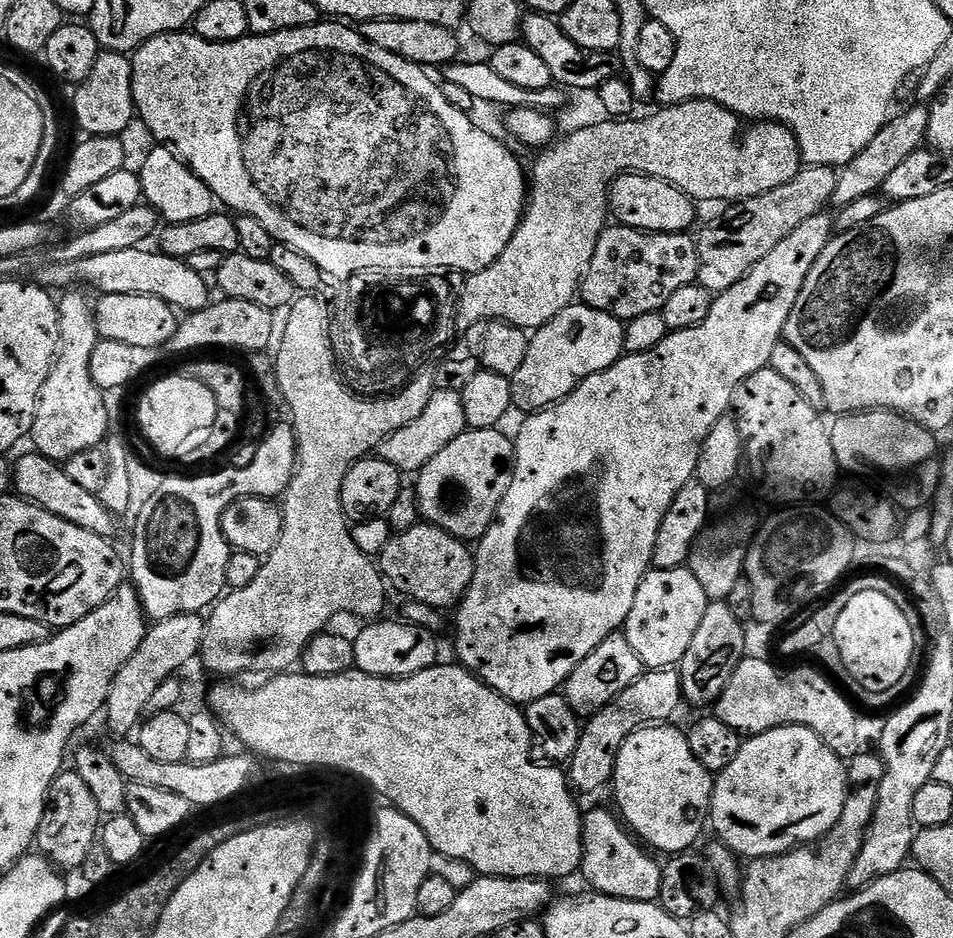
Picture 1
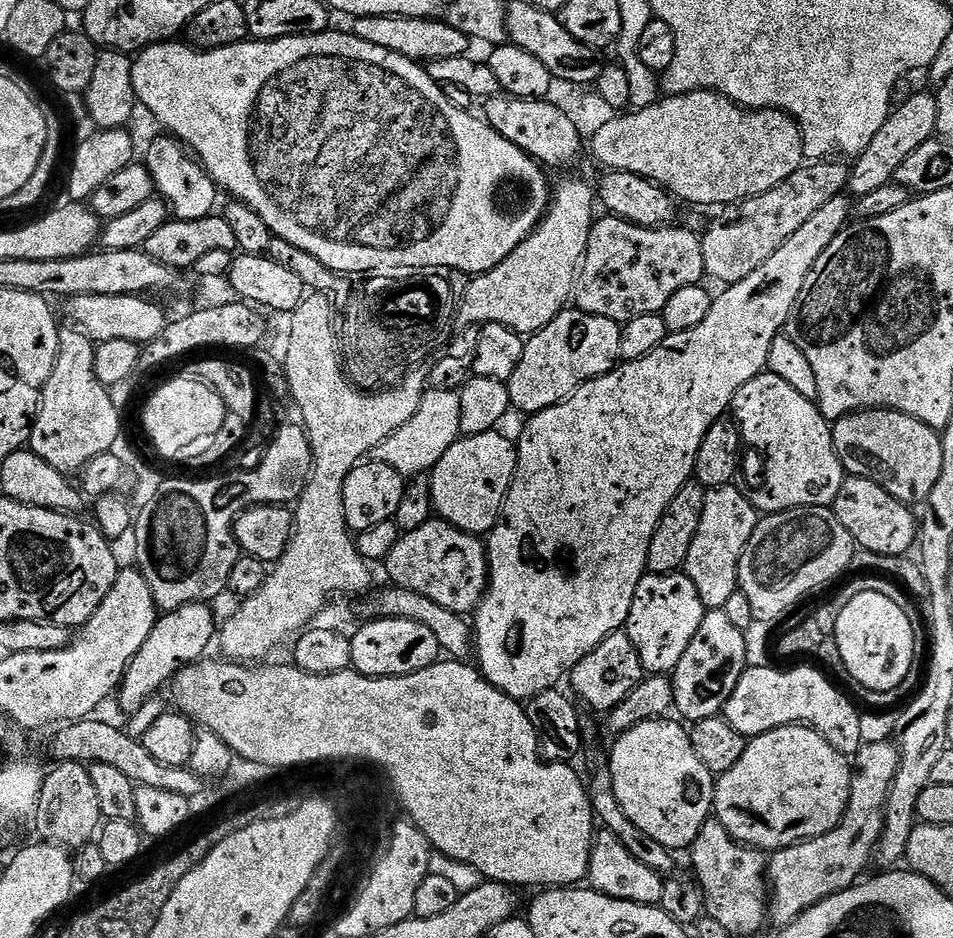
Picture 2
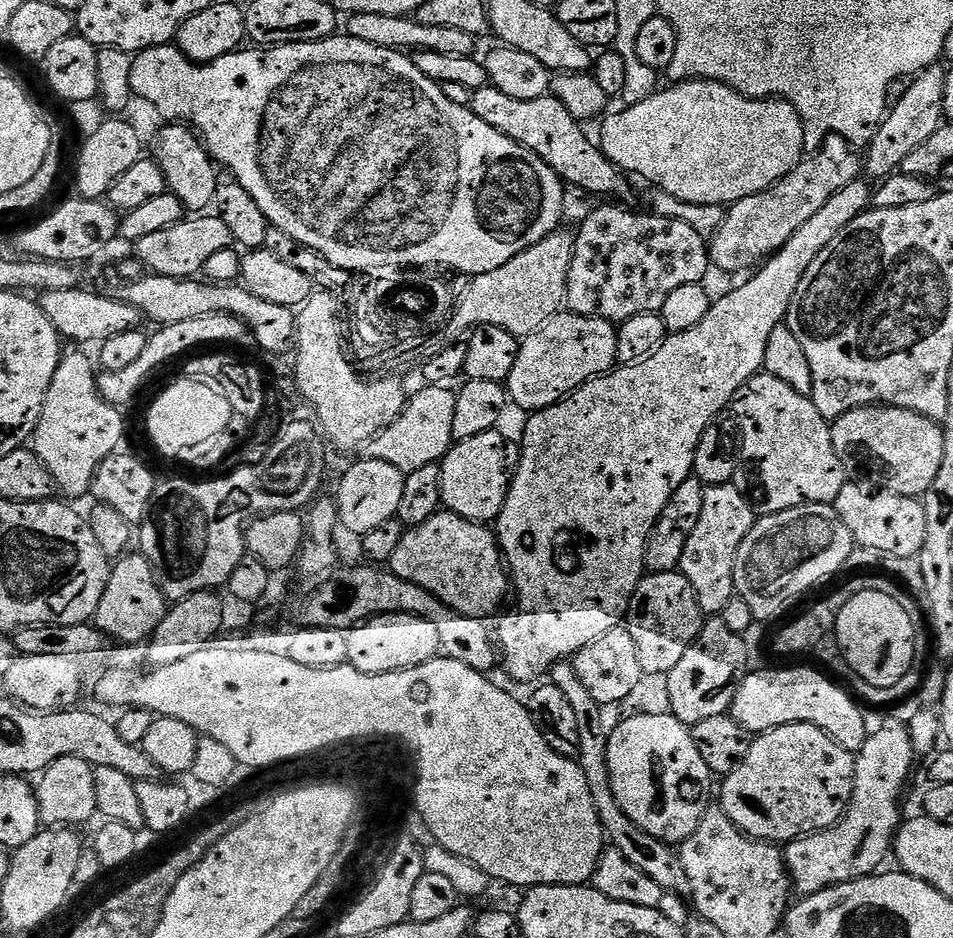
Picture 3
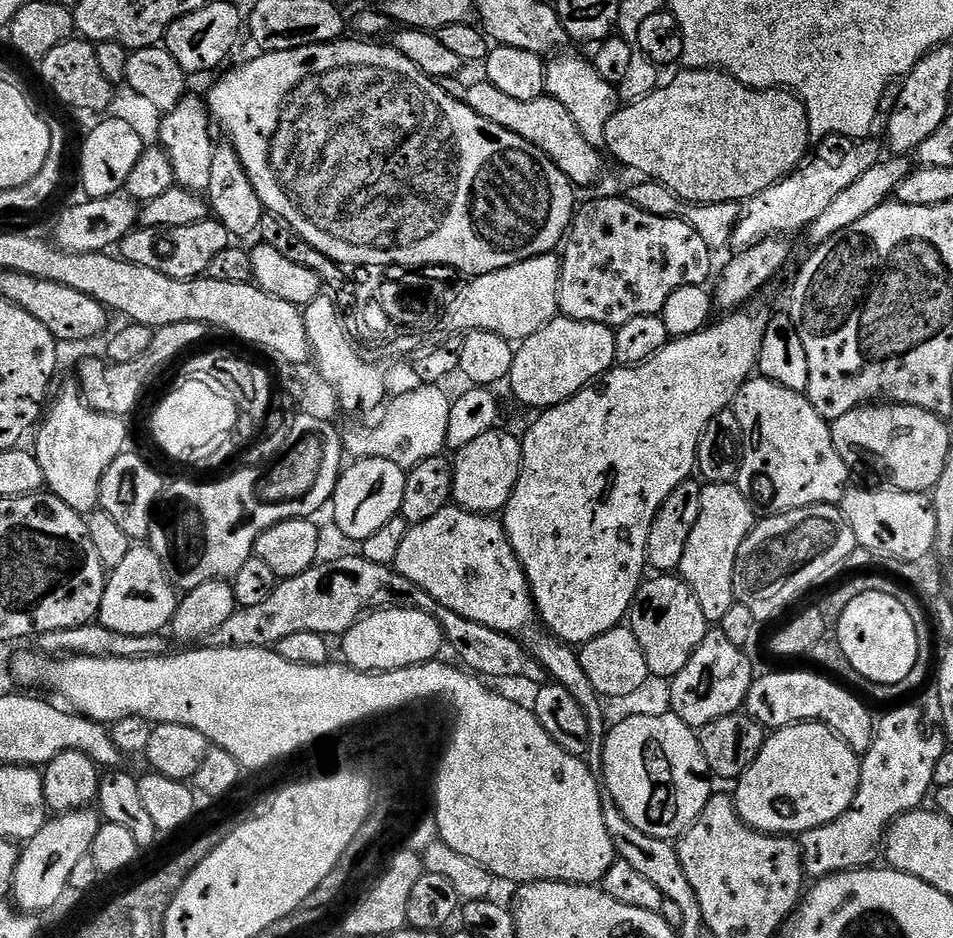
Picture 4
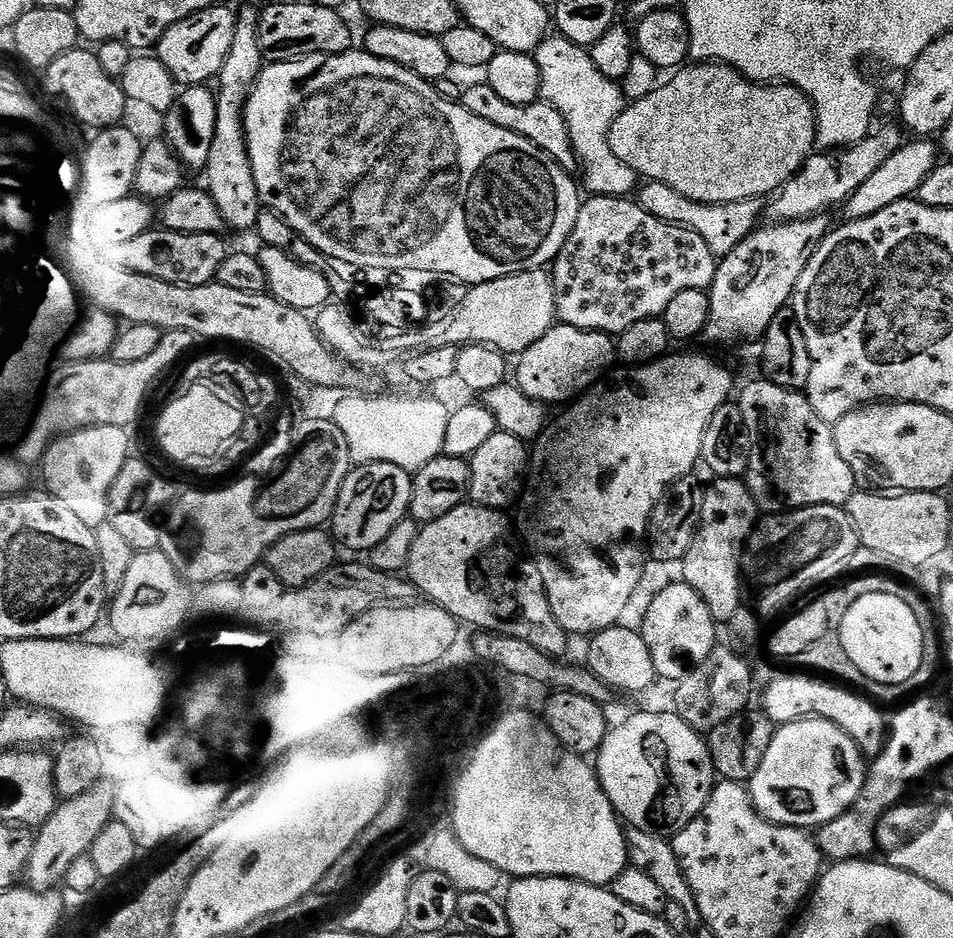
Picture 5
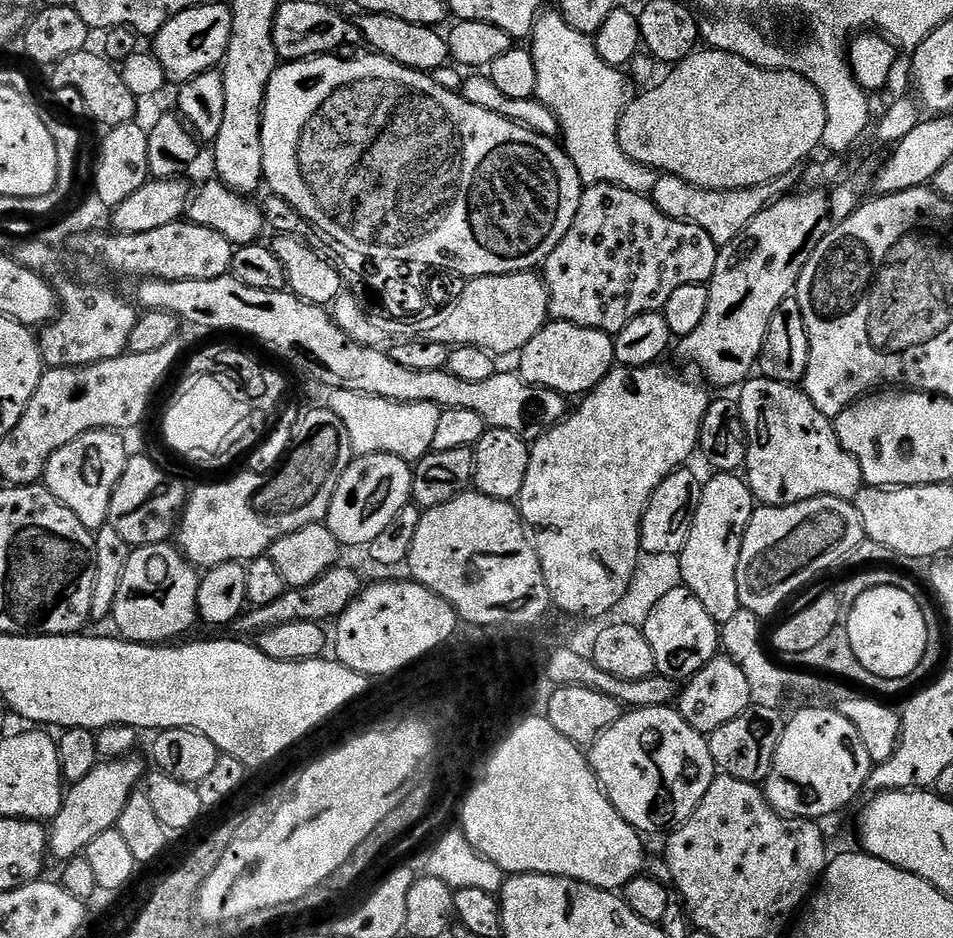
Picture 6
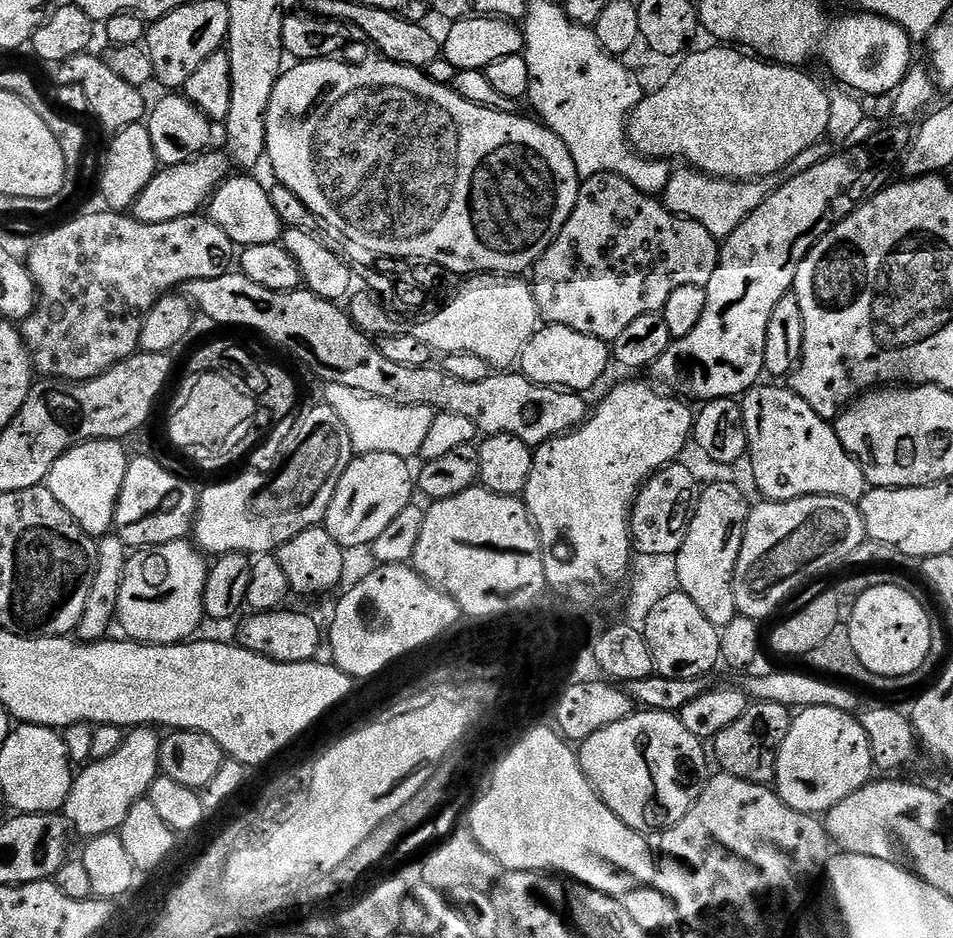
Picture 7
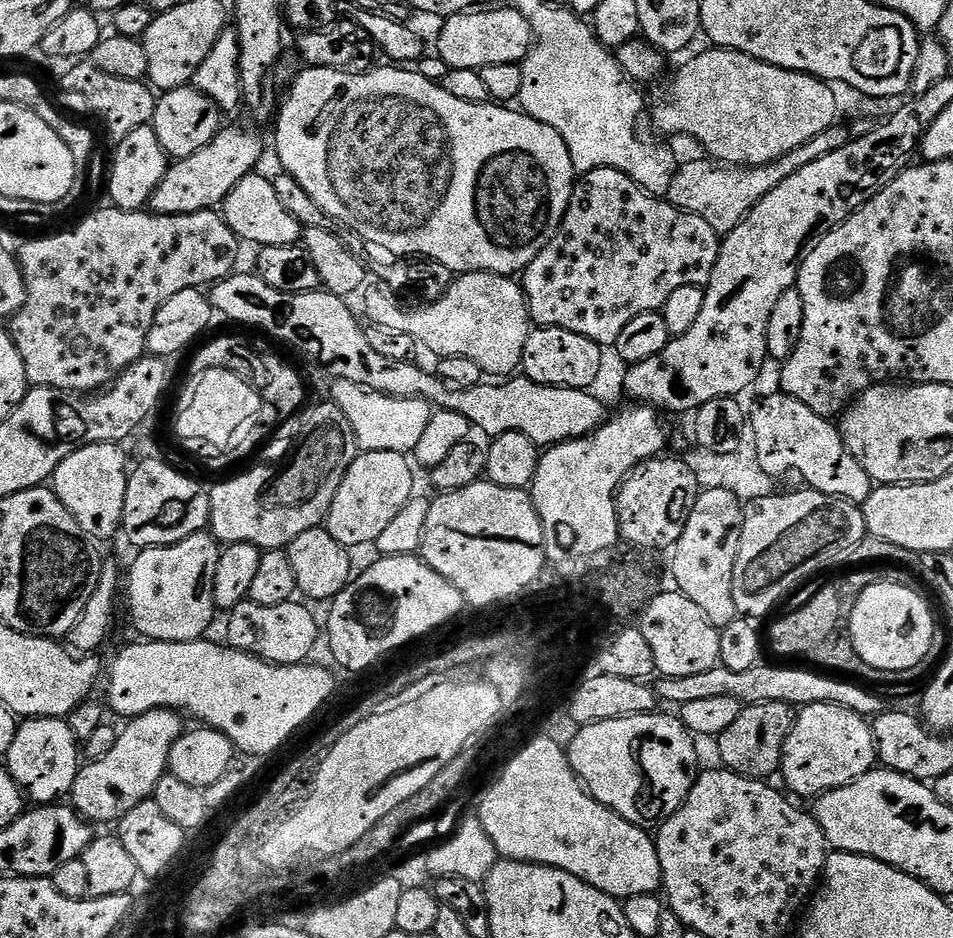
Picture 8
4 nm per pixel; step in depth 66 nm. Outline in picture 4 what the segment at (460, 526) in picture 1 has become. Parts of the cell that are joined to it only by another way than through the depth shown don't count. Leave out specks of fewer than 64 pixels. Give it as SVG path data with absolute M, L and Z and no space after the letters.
M493 430L474 438L470 446L455 453L452 473L454 486L452 500L468 512L496 514L508 505L510 494L516 488L522 466L522 440L519 435L511 436L508 432Z

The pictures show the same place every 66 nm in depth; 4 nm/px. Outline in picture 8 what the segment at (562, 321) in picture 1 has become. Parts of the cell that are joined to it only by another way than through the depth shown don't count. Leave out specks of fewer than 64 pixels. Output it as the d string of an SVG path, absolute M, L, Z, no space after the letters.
M533 327L526 338L524 347L524 359L522 361L522 372L527 379L554 386L555 388L582 388L591 389L592 383L600 376L604 368L605 349L595 344L590 338L582 338L582 334L570 334L570 330L561 328L538 328Z

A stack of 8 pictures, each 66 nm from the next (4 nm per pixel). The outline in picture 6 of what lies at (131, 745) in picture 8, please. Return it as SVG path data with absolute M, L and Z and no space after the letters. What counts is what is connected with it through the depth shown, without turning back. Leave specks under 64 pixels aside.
M121 758L97 763L96 768L90 770L90 774L86 774L86 778L82 778L82 782L71 785L65 791L62 810L58 810L56 819L51 821L50 824L50 852L53 857L57 856L57 861L63 862L71 860L73 856L81 855L88 849L90 842L94 842L94 838L98 838L98 834L102 834L116 826L122 810L126 808L126 802L132 797L132 793L137 791L139 784L136 783L139 780L141 783L146 772L146 768L143 768L138 761L132 759Z

